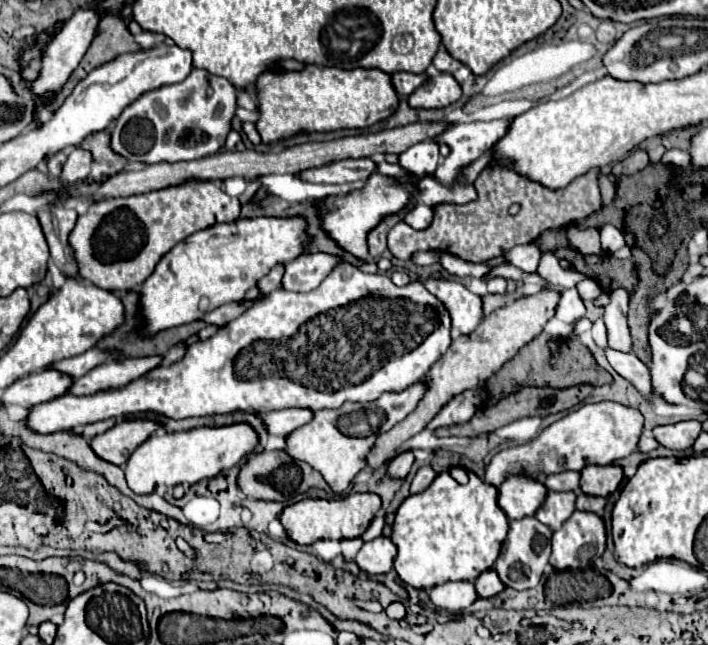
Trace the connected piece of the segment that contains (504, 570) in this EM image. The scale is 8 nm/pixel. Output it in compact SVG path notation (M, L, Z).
M533 516L523 518L523 520L511 520L507 540L503 542L501 554L499 554L497 562L493 564L493 570L497 572L499 580L513 590L535 588L539 584L539 578L551 556L551 536L553 536L553 530L545 524L541 524Z

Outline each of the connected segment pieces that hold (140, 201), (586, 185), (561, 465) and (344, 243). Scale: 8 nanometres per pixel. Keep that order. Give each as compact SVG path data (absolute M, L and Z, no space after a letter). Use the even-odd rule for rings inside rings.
M189 182L189 184L171 186L157 192L147 192L127 198L107 198L101 202L93 202L87 214L77 218L77 224L69 234L69 246L73 248L73 256L79 266L79 276L83 280L109 292L115 290L135 292L153 274L153 268L157 266L161 256L165 256L177 242L213 224L235 222L239 218L239 210L241 210L239 200L229 198L215 182Z
M485 168L477 180L475 180L475 188L477 188L477 200L465 204L465 206L451 206L451 204L439 204L435 206L435 218L431 222L431 226L427 230L413 230L411 226L407 226L405 222L399 222L397 226L391 228L389 232L389 250L395 258L399 260L409 260L415 252L423 252L423 250L441 250L441 252L449 252L455 254L467 262L487 262L491 258L495 258L501 250L513 248L517 244L527 244L533 242L541 232L551 230L551 228L563 228L563 226L571 226L583 218L587 218L589 214L597 212L601 208L601 194L599 194L599 186L597 186L597 176L595 172L589 172L585 176L579 176L577 180L573 180L569 186L561 188L561 190L547 190L541 188L539 184L533 184L521 176L517 176L511 170L505 168ZM511 204L519 204L521 210L517 216L511 216L507 210Z
M617 402L585 404L579 410L547 426L535 440L497 452L485 466L483 480L499 488L509 476L533 476L535 472L539 472L539 462L543 464L543 472L537 476L539 482L543 482L549 474L559 474L565 470L579 472L589 464L613 464L615 460L627 458L637 450L641 430L643 416L635 408L627 408Z
M373 172L373 176L369 176L369 180L365 182L363 188L349 190L347 194L329 196L327 200L317 202L319 216L321 216L321 228L339 248L353 254L359 260L367 260L369 258L367 234L371 230L375 230L383 218L401 212L409 202L409 194L413 194L415 190L417 188L415 188L413 180L399 182L393 176L383 176L379 172Z

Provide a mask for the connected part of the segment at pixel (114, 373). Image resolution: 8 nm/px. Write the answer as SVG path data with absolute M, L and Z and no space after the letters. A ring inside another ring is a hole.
M161 356L137 358L137 360L125 360L125 362L105 362L89 370L85 376L73 380L69 392L75 396L89 396L93 392L119 388L143 376L145 372L149 372L159 364L161 364Z

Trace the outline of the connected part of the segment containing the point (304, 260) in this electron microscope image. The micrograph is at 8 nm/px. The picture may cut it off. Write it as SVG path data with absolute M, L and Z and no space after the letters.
M307 254L285 264L283 286L293 292L315 290L325 276L339 264L339 258L329 254Z

